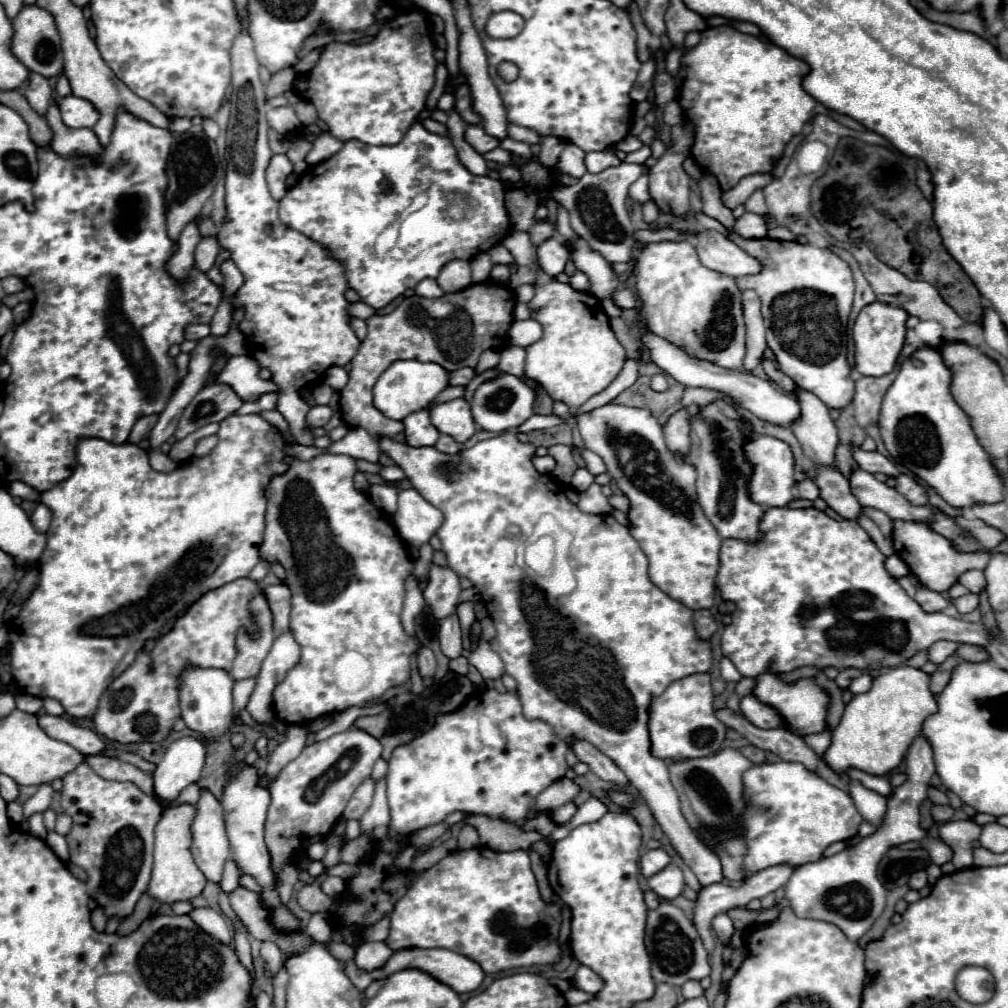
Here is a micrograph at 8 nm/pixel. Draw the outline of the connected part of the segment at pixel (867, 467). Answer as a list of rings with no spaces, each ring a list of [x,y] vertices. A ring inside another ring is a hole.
[[[852,447],[852,455],[858,467],[868,473],[884,473],[890,477],[896,477],[900,473],[896,465],[890,459],[886,459],[884,455],[880,455],[878,451],[864,451],[862,447]]]

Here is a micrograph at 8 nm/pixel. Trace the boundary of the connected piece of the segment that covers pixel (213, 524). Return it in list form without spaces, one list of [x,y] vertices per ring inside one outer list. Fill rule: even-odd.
[[[230,415],[220,423],[218,429],[218,445],[214,451],[204,459],[190,459],[182,463],[172,473],[158,473],[150,467],[146,451],[138,445],[114,445],[102,439],[82,439],[76,449],[78,465],[74,473],[64,479],[64,483],[58,483],[52,487],[52,491],[44,491],[40,501],[52,511],[52,525],[48,529],[48,545],[38,561],[40,565],[40,583],[24,603],[24,609],[20,615],[8,625],[8,643],[10,643],[10,661],[12,661],[12,677],[22,693],[34,695],[38,699],[58,699],[72,719],[92,719],[96,715],[96,707],[100,701],[100,695],[104,689],[112,683],[112,679],[122,673],[136,657],[136,651],[144,647],[148,639],[158,639],[164,635],[176,617],[180,617],[194,601],[198,601],[206,591],[222,587],[234,579],[248,577],[252,567],[260,561],[258,559],[258,547],[262,543],[264,533],[264,511],[266,511],[266,499],[264,489],[272,475],[284,473],[286,465],[282,463],[284,457],[284,441],[276,427],[272,427],[268,421],[260,419],[260,415]]]

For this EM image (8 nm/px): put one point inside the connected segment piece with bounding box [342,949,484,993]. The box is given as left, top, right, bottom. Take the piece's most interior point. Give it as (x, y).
(462, 974)

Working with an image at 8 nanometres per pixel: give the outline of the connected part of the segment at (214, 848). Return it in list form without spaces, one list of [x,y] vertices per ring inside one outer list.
[[[202,789],[202,797],[196,803],[196,819],[192,823],[192,855],[196,865],[200,867],[200,871],[204,873],[204,877],[212,883],[220,883],[222,881],[222,871],[224,871],[224,863],[232,857],[232,849],[224,831],[224,811],[222,805],[214,799],[214,795],[210,791]]]

